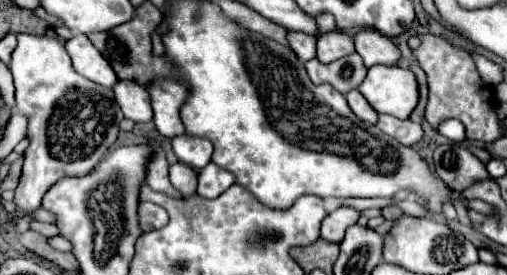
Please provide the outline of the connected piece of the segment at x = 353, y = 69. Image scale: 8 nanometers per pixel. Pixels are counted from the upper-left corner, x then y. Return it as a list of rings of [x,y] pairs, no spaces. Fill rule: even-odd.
[[[357,53],[343,57],[343,59],[337,59],[333,63],[327,63],[327,65],[319,63],[317,59],[305,61],[303,65],[305,65],[305,69],[315,85],[329,83],[343,95],[349,89],[359,87],[367,75],[367,67],[363,65],[361,57],[357,57]]]

